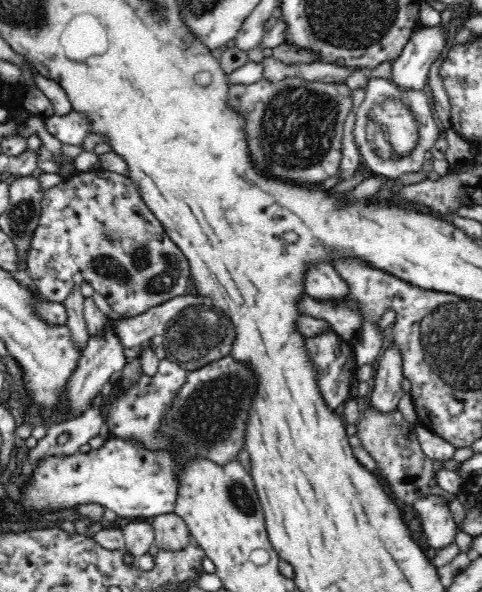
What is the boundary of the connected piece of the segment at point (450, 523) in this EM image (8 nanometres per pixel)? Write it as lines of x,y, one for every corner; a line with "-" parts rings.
429,495
427,499
417,499
414,509
421,519
422,531
429,547
439,552
456,541
460,526
453,520
447,503
441,497

